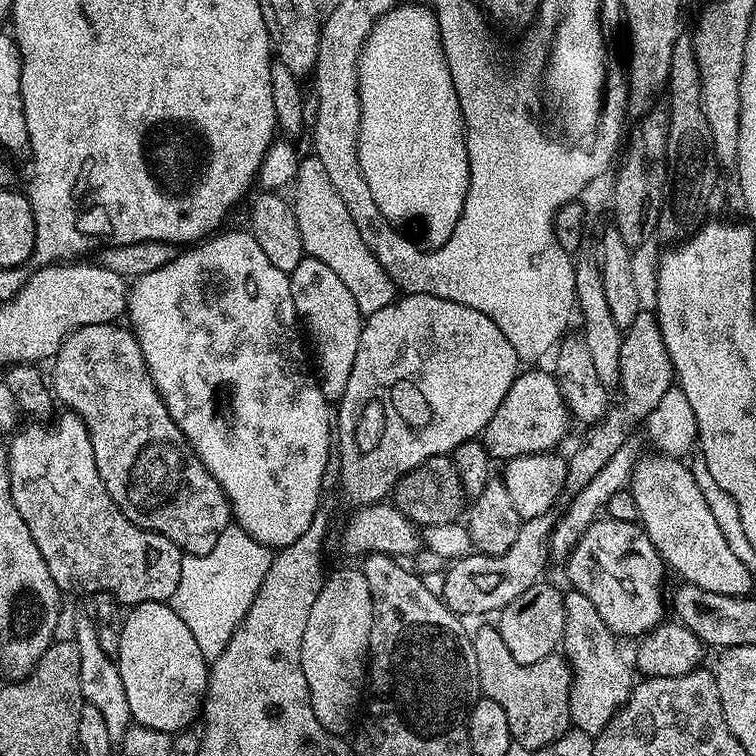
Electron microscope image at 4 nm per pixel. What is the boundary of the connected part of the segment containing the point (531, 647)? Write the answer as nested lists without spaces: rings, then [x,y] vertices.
[[[541,582],[526,594],[521,594],[510,602],[510,606],[498,613],[498,627],[502,634],[502,642],[506,642],[510,654],[514,654],[514,662],[533,664],[542,658],[553,655],[561,647],[566,626],[566,606],[564,592],[554,585]]]

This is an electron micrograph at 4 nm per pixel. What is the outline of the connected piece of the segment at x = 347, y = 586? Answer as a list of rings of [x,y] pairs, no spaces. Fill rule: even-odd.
[[[359,567],[340,568],[329,580],[327,577],[321,583],[320,592],[314,598],[314,606],[310,606],[310,618],[306,618],[306,630],[302,630],[302,674],[308,679],[310,700],[315,712],[318,713],[318,722],[327,732],[333,732],[337,738],[347,737],[353,731],[354,721],[357,719],[356,703],[359,700],[361,703],[362,689],[366,684],[371,625],[370,586]]]

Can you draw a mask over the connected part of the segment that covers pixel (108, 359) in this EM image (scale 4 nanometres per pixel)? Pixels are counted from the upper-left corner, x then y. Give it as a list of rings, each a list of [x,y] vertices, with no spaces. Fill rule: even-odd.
[[[116,322],[110,324],[87,324],[71,332],[62,341],[59,350],[56,351],[54,363],[51,365],[53,368],[52,376],[50,372],[50,387],[55,399],[59,403],[61,400],[65,404],[63,406],[65,409],[75,412],[76,415],[82,418],[82,422],[90,434],[90,442],[94,446],[94,462],[98,466],[98,474],[102,478],[110,498],[114,498],[114,502],[122,510],[122,514],[126,514],[126,518],[130,518],[130,522],[134,522],[138,527],[147,530],[147,532],[157,532],[166,538],[170,538],[170,542],[178,545],[180,551],[187,555],[201,556],[202,554],[210,554],[210,550],[214,550],[214,542],[218,542],[222,530],[226,530],[228,525],[233,523],[234,520],[232,506],[228,502],[228,495],[222,490],[220,483],[212,477],[210,470],[206,470],[204,463],[196,457],[196,451],[190,447],[188,440],[182,434],[182,430],[178,430],[174,418],[170,418],[170,410],[166,410],[164,399],[161,398],[160,391],[156,388],[156,383],[152,381],[152,375],[146,366],[146,358],[142,354],[139,342],[136,340],[135,332],[132,331],[131,327],[123,326],[124,328],[119,328],[120,326]]]

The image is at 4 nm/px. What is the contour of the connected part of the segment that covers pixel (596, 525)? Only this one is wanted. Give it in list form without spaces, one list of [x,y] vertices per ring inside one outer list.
[[[598,518],[585,530],[581,537],[578,538],[577,544],[574,545],[566,557],[566,564],[568,564],[568,580],[572,583],[569,585],[571,585],[575,591],[586,594],[586,598],[590,598],[590,602],[594,602],[594,610],[598,610],[598,614],[602,614],[602,622],[606,622],[608,629],[610,629],[617,638],[624,638],[624,636],[636,636],[635,638],[643,637],[645,634],[651,632],[653,628],[657,628],[665,619],[664,602],[666,606],[666,596],[664,600],[664,572],[666,573],[666,565],[639,523],[631,524],[630,522],[618,522],[617,520]]]

